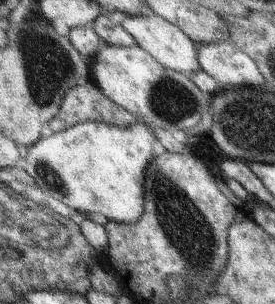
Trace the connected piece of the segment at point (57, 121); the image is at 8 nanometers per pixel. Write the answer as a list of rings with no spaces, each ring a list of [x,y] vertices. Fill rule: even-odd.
[[[90,80],[67,90],[62,108],[50,121],[49,132],[57,133],[83,122],[99,122],[125,128],[139,123],[139,119],[111,101]]]

